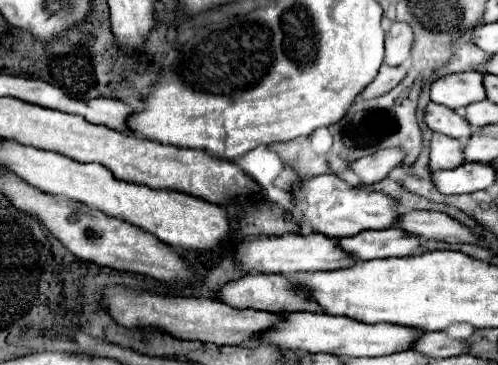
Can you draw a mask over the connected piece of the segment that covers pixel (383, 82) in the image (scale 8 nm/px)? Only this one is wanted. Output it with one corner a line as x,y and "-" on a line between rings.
387,64
381,66
379,74
375,76
375,80
361,92
363,98
377,98
377,96
383,96
387,94
391,88
395,88
395,84
399,84
399,80
403,80
407,68
405,66
399,66
399,68
391,68

